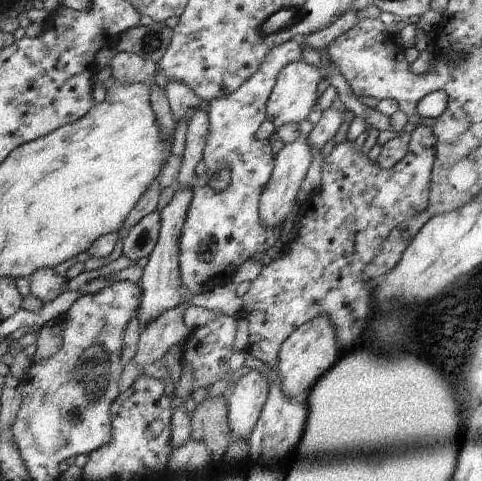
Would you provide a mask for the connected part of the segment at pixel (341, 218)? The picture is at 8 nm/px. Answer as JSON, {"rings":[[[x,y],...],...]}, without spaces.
{"rings":[[[419,125],[411,139],[411,149],[407,155],[393,166],[384,170],[379,164],[371,162],[368,155],[357,151],[354,142],[346,139],[333,148],[329,157],[322,159],[321,185],[314,189],[304,203],[300,217],[295,221],[297,231],[293,231],[295,239],[289,243],[289,253],[281,259],[274,259],[269,265],[263,266],[261,274],[250,284],[250,289],[242,296],[242,308],[247,311],[249,323],[249,351],[259,363],[267,363],[275,367],[277,351],[296,329],[317,315],[329,315],[335,327],[337,349],[342,353],[355,345],[355,339],[369,327],[371,321],[371,296],[373,288],[368,281],[361,279],[365,265],[379,253],[383,241],[399,223],[417,217],[429,205],[429,183],[431,171],[436,159],[437,139],[429,127]]]}

